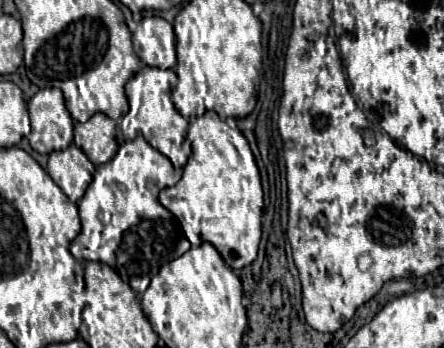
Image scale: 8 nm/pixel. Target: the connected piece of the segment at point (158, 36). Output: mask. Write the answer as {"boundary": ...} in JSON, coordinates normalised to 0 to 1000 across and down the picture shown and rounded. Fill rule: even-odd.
{"boundary":[[[365,49],[315,60],[297,95],[306,158],[338,193],[383,198],[396,187],[396,106],[387,72]]]}

